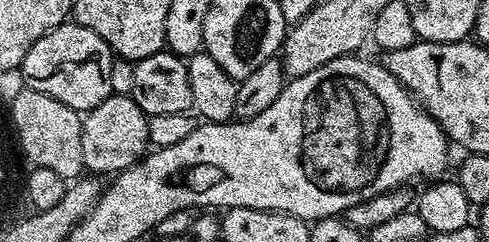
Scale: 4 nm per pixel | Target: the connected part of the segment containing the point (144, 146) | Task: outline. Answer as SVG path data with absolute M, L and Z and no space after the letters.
M110 94L107 100L103 100L103 104L84 115L81 127L83 164L86 171L93 176L116 176L141 161L150 149L149 119L128 94Z

